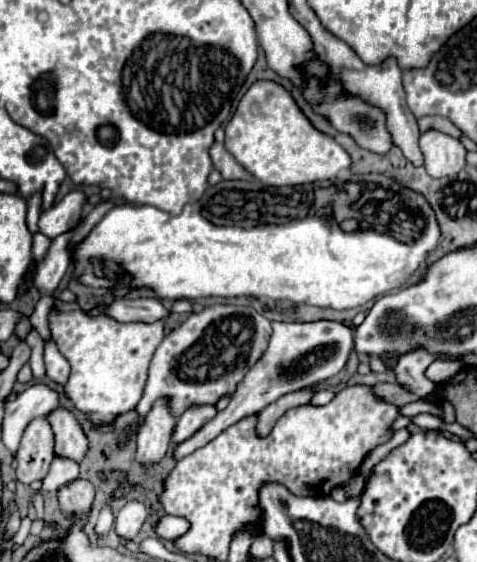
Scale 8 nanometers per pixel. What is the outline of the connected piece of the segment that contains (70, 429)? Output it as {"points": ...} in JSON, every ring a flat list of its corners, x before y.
{"points":[[58,407,50,411,46,419,54,431,56,455,74,459,76,463,80,463,88,453,88,437,84,435,76,415,64,407]]}

